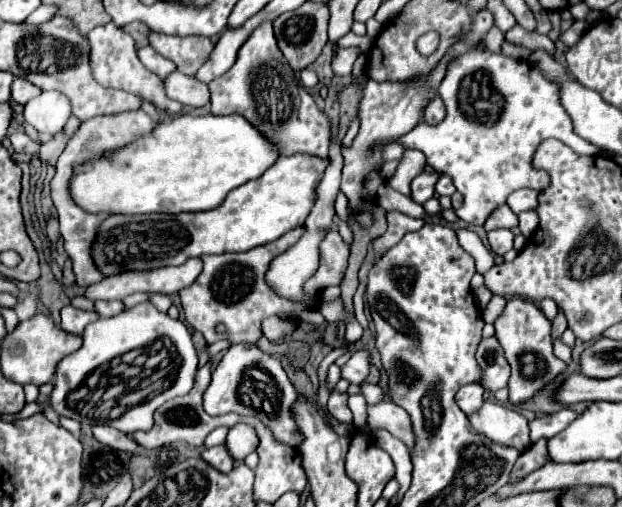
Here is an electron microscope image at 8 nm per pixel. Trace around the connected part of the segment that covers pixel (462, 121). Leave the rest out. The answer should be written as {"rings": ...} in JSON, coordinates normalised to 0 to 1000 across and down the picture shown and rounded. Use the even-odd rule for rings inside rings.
{"rings":[[[785,99],[749,103],[741,126],[740,110],[723,122],[704,189],[714,197],[720,229],[701,249],[675,241],[637,280],[678,296],[691,327],[727,347],[733,375],[746,387],[746,402],[733,414],[733,426],[752,442],[775,446],[778,426],[788,426],[801,402],[810,402],[814,391],[836,371],[881,367],[878,335],[855,327],[855,304],[875,272],[897,272],[926,304],[965,304],[961,288],[923,264],[920,237],[907,209],[900,209],[900,170],[881,162],[852,122]],[[770,138],[778,138],[788,154],[748,154]]]}

